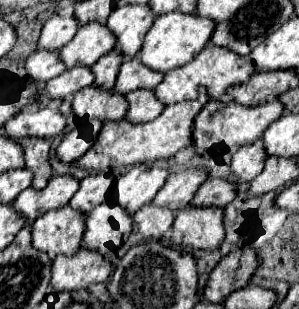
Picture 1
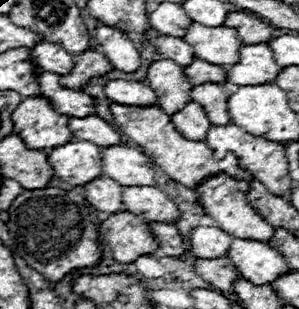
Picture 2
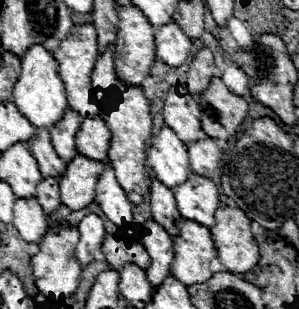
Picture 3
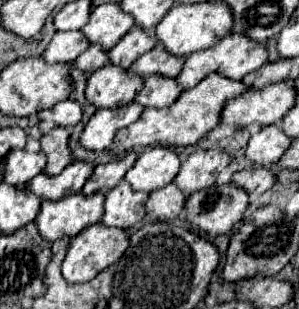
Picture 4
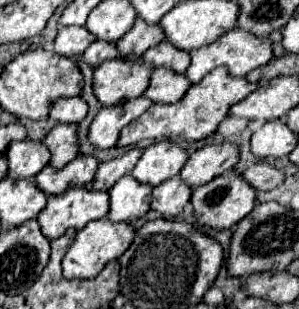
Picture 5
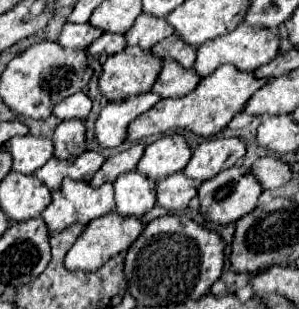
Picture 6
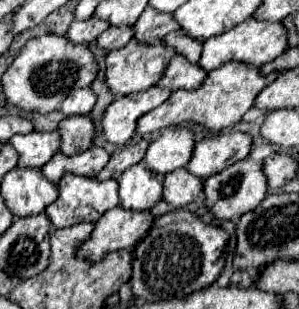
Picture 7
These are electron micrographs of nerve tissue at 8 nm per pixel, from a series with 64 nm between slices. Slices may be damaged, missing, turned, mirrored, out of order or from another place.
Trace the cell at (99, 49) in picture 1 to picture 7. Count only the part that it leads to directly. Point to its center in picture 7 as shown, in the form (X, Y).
(122, 9)

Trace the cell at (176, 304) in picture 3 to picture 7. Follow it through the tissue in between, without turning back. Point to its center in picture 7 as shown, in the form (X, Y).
(26, 191)

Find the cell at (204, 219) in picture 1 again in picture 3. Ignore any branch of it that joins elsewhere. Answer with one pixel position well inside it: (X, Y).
(223, 112)

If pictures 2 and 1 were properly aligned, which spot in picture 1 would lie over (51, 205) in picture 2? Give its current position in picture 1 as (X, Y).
(134, 264)

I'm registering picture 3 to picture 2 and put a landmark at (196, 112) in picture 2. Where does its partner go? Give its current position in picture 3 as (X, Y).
(87, 146)

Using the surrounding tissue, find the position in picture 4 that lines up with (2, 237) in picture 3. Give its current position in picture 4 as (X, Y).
(33, 32)

